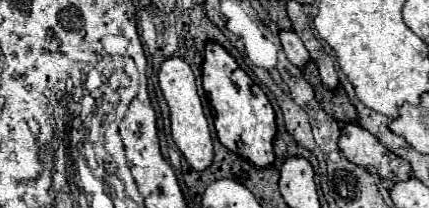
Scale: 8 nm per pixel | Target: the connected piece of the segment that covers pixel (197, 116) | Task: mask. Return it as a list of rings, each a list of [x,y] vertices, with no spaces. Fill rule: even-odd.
[[[177,56],[167,58],[159,68],[159,86],[169,104],[171,136],[173,136],[177,148],[183,152],[183,156],[195,170],[209,168],[211,160],[213,160],[213,142],[209,136],[209,126],[207,126],[203,106],[201,106],[201,100],[197,94],[195,76],[193,76],[191,66],[183,58],[177,58]]]

